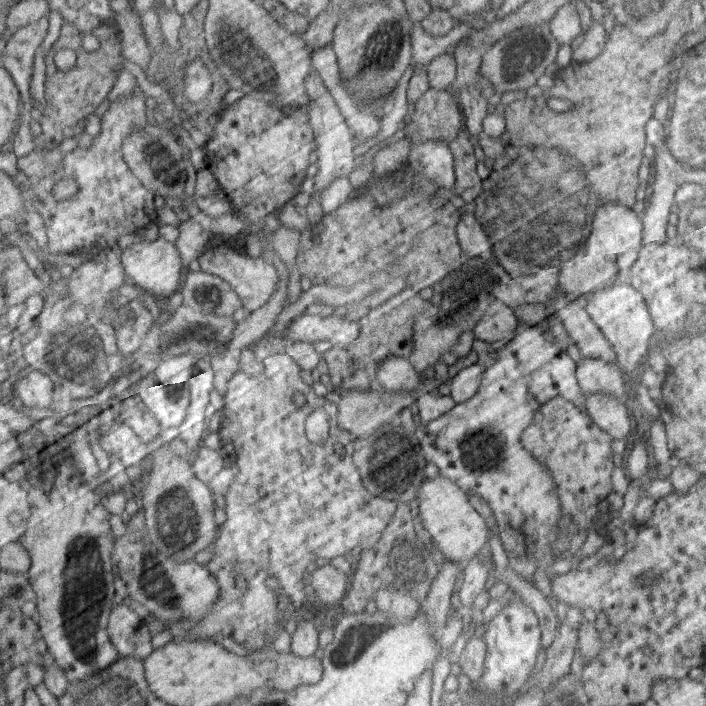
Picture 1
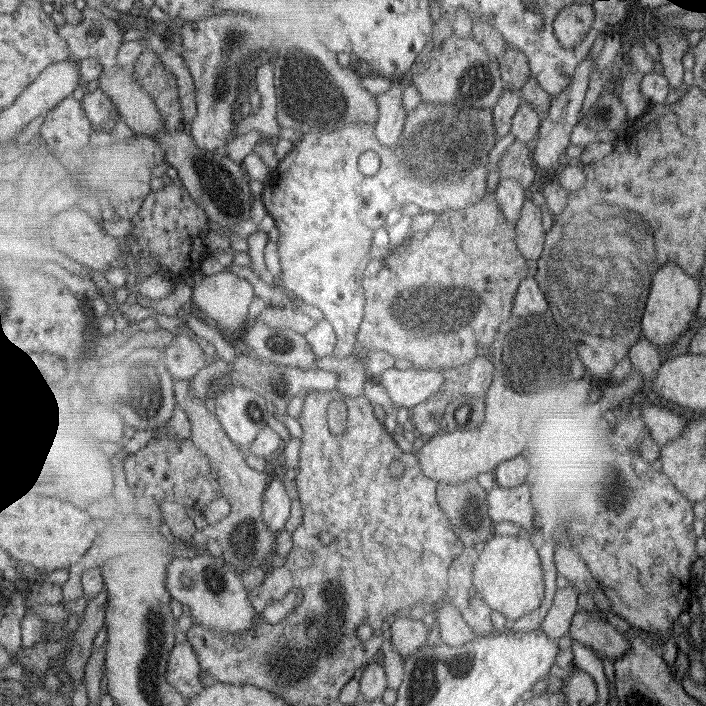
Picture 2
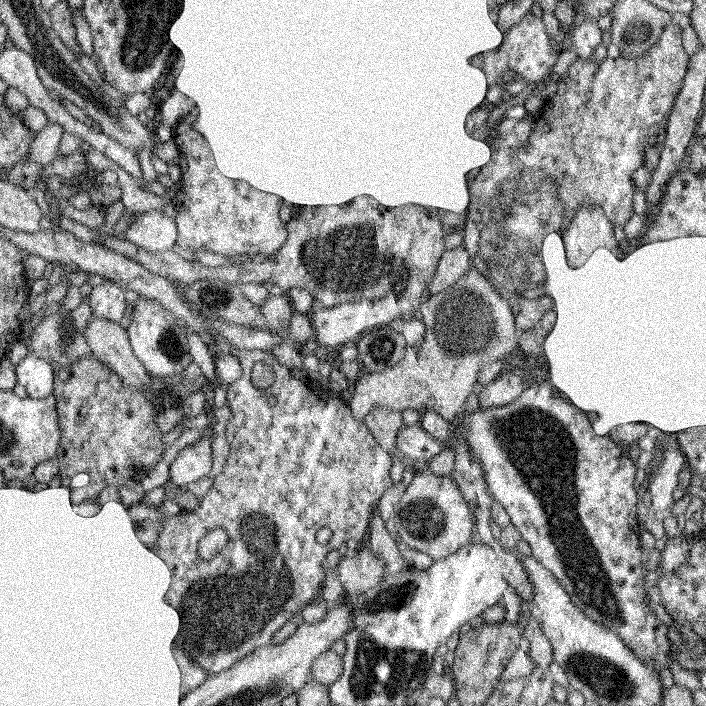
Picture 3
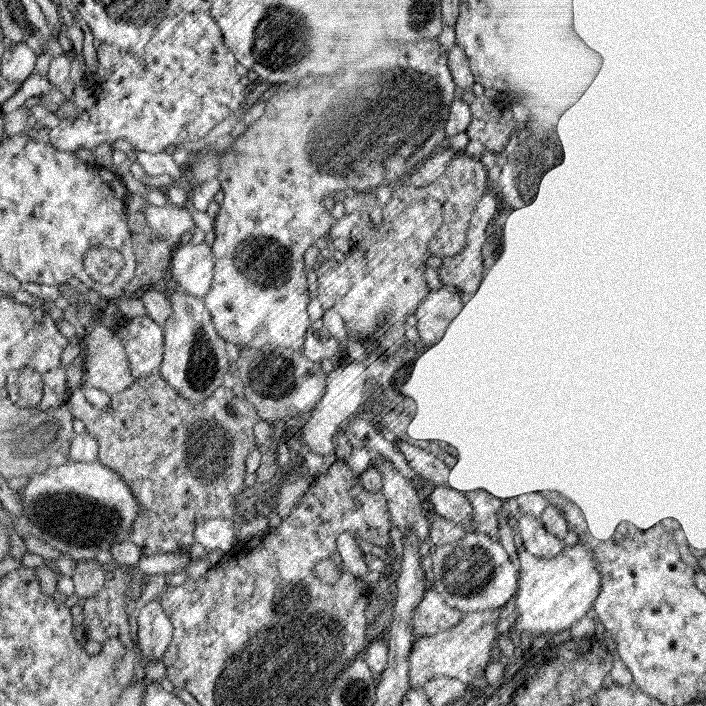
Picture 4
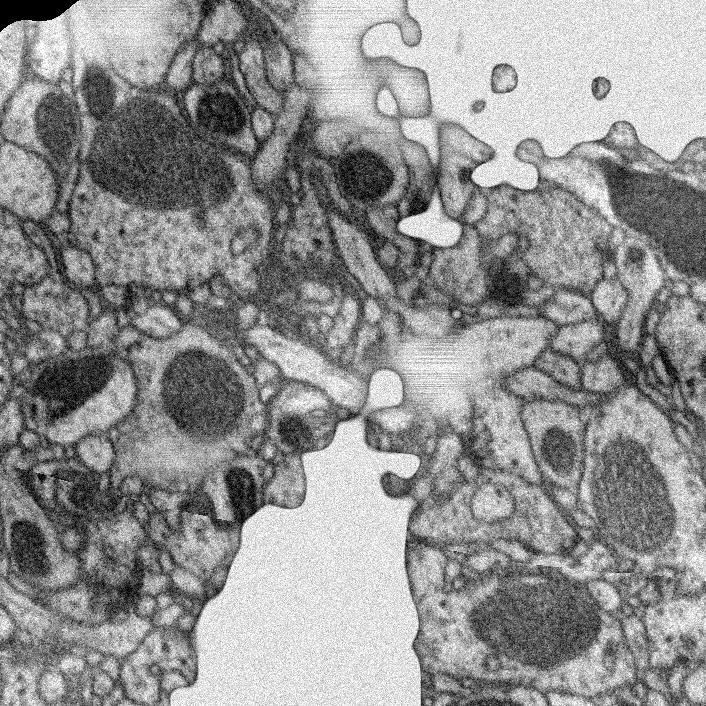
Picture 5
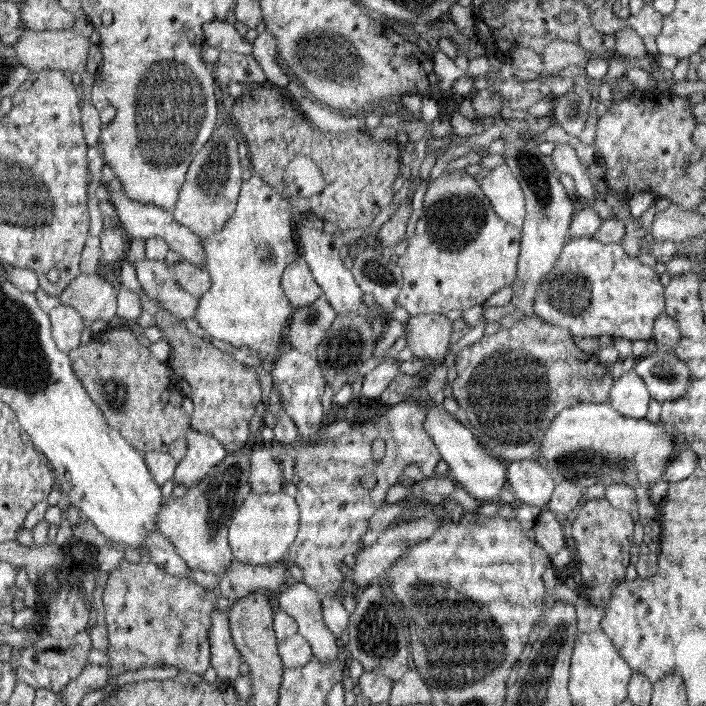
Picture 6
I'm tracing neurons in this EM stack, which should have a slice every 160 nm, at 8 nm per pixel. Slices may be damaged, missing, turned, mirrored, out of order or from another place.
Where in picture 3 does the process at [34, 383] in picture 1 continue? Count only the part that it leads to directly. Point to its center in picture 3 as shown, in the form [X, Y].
[34, 376]

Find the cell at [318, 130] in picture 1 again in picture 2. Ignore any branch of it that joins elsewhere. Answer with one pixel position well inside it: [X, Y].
[390, 114]

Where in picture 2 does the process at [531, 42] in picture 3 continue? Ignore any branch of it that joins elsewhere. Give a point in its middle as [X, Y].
[571, 26]

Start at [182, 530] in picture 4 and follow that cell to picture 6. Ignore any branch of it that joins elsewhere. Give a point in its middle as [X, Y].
[512, 384]

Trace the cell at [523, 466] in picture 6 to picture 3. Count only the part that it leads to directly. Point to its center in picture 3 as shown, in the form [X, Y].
[194, 463]

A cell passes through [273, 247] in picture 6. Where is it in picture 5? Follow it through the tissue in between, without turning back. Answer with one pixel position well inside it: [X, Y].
[483, 353]

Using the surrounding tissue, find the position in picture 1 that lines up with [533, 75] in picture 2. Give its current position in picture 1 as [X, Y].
[456, 12]

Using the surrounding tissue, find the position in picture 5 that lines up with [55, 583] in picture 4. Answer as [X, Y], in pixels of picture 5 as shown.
[2, 348]

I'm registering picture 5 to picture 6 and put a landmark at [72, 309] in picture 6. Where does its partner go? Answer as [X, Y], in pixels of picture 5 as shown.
[640, 285]

